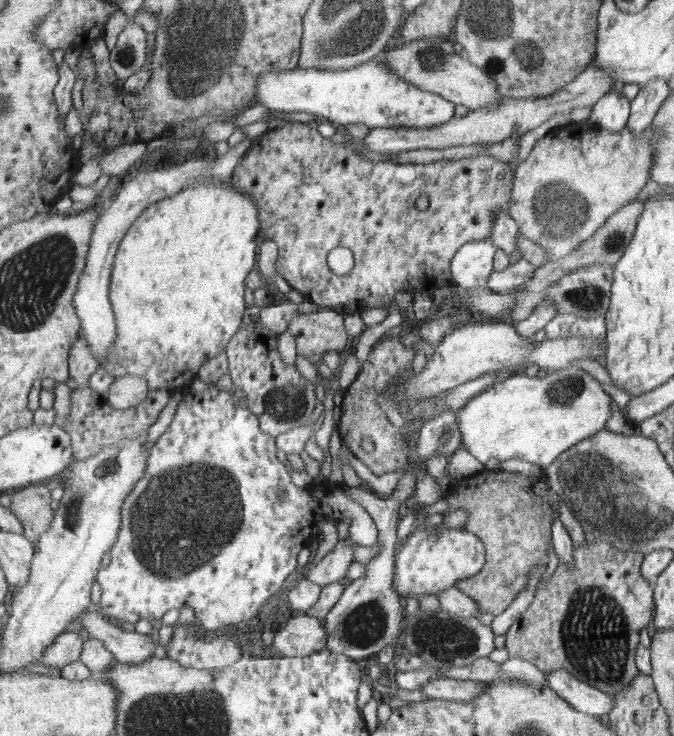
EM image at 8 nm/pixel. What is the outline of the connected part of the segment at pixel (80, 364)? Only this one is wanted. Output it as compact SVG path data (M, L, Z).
M82 336L73 343L69 355L70 376L77 383L78 388L89 388L91 376L100 368L99 361L89 347L89 341Z

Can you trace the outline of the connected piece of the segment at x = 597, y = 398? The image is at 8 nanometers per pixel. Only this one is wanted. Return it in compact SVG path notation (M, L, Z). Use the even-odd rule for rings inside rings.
M565 367L549 372L544 377L526 376L524 372L517 372L503 376L487 390L474 396L457 412L457 424L463 434L463 446L483 464L493 458L501 462L518 458L544 469L576 444L605 430L611 418L611 401L602 385L580 367Z

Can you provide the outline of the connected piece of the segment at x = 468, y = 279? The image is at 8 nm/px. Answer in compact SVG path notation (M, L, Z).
M483 239L469 242L462 247L452 260L455 284L463 288L487 286L497 249L491 240Z

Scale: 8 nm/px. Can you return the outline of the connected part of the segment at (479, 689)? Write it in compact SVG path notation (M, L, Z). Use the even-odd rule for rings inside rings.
M442 677L431 680L429 684L421 686L429 698L450 701L469 701L481 696L487 688L487 681L461 680L451 677Z

